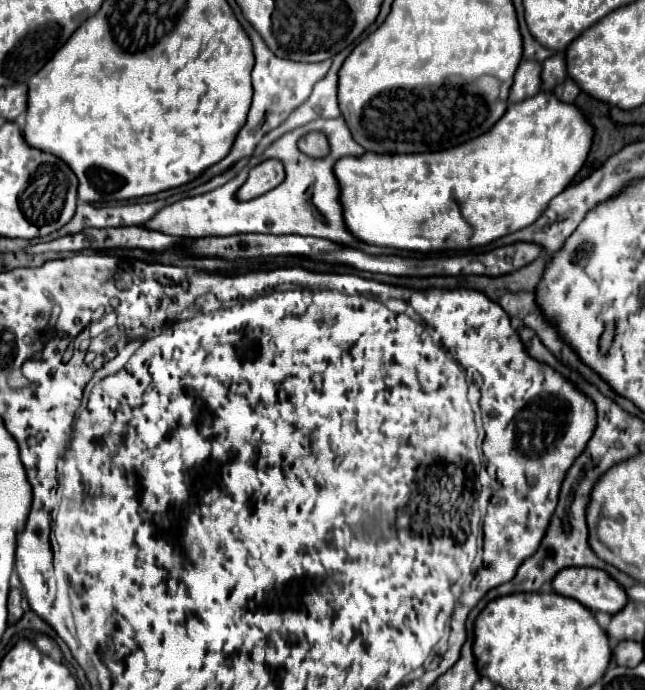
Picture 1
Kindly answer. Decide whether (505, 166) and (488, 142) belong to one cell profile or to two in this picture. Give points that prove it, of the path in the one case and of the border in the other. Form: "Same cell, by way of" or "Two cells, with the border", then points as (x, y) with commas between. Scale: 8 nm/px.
Same cell, by way of (508, 165)

